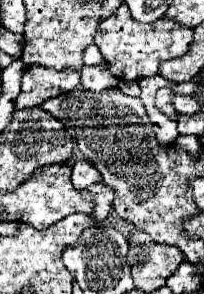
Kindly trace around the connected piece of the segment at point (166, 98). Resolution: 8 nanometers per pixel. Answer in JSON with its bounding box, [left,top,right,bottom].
[156,89,178,121]

